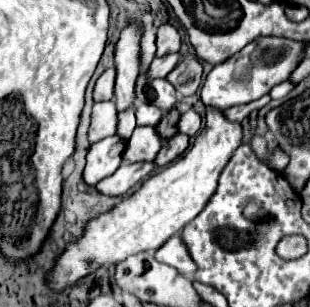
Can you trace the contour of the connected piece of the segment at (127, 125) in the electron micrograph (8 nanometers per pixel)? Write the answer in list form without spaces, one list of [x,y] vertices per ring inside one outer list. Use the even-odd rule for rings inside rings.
[[[134,107],[126,109],[126,111],[120,111],[118,113],[118,129],[116,129],[116,135],[122,139],[122,141],[128,141],[134,127],[136,127],[136,115],[134,115]]]

